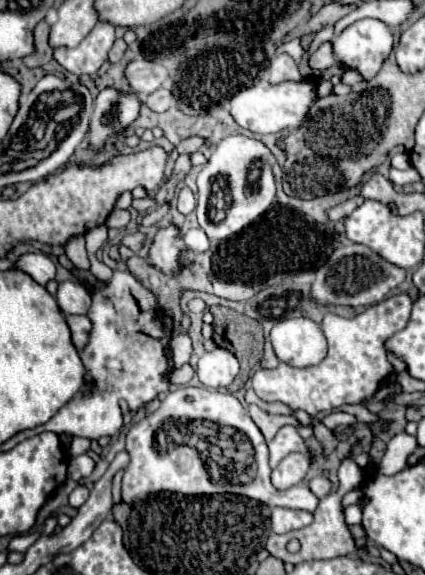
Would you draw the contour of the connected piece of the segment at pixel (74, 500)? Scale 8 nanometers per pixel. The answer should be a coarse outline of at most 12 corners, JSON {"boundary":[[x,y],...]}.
{"boundary":[[78,486],[68,504],[80,508],[88,498],[88,488]]}

